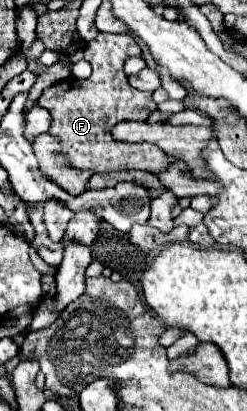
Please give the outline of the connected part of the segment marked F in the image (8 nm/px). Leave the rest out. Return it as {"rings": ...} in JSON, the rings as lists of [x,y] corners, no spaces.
{"rings":[[[99,33],[95,41],[87,43],[85,59],[91,63],[93,73],[85,81],[59,81],[43,91],[37,105],[45,107],[51,117],[53,125],[49,129],[61,145],[63,153],[67,155],[69,163],[77,169],[91,169],[95,173],[111,173],[123,169],[139,169],[147,173],[161,173],[175,157],[169,157],[161,149],[141,149],[141,145],[125,145],[113,139],[111,127],[121,121],[144,121],[157,109],[155,101],[149,98],[149,93],[137,91],[127,83],[127,75],[123,73],[123,61],[131,55],[141,55],[137,41],[129,35],[113,35],[113,33]]]}

